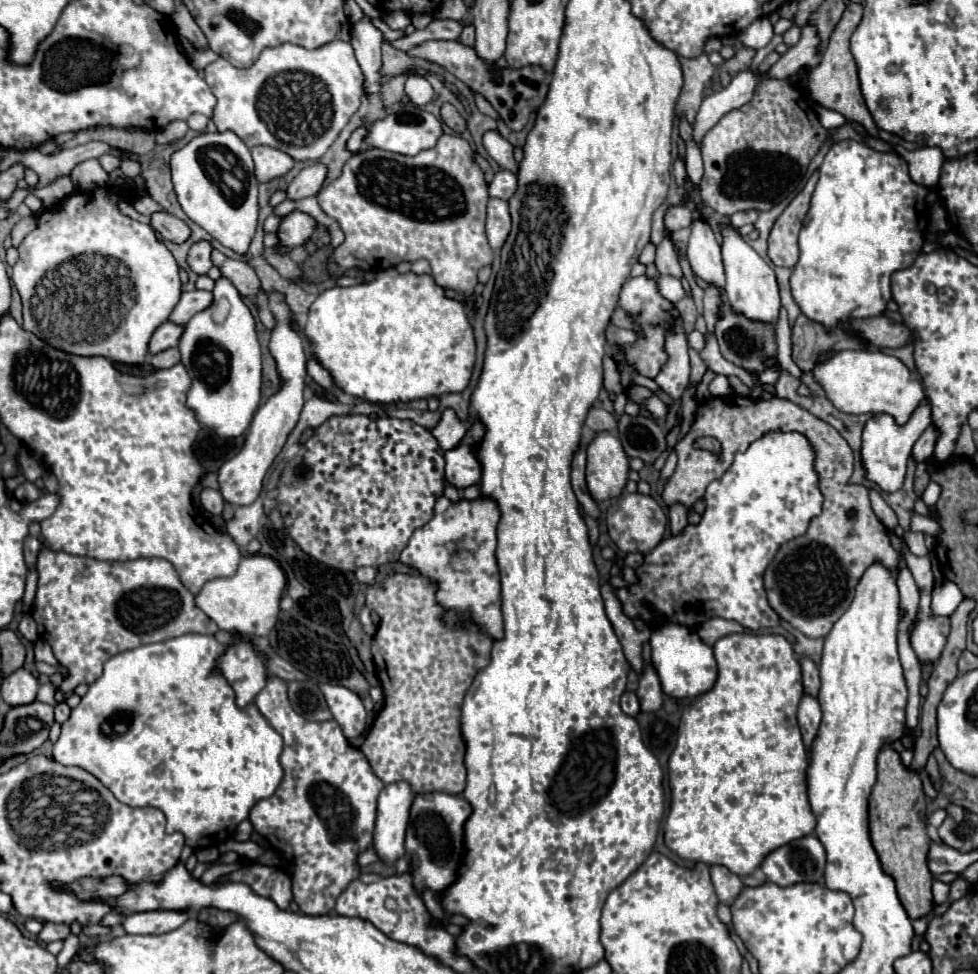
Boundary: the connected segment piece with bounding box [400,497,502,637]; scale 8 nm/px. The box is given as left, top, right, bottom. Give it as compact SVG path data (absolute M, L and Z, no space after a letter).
M446 497L438 499L436 513L430 523L416 529L410 543L400 555L400 561L416 567L420 573L430 573L430 577L438 577L442 581L442 605L450 605L450 609L470 609L478 621L486 621L486 629L490 629L490 637L502 637L502 617L500 617L500 577L498 565L494 561L496 549L496 525L498 525L498 509L490 505L490 501L466 501L462 499L458 505L446 501Z

